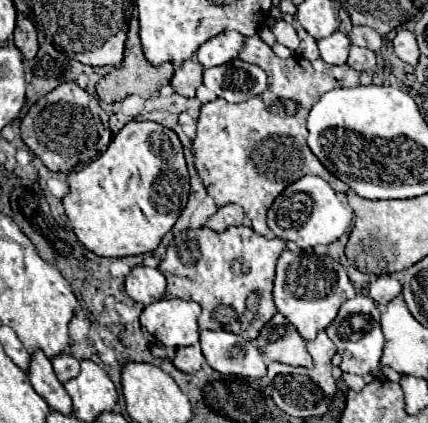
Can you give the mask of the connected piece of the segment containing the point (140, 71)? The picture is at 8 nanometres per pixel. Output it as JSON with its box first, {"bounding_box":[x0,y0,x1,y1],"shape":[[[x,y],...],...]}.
{"bounding_box":[96,17,174,103],"shape":[[[134,17],[130,21],[130,29],[128,29],[128,39],[126,39],[126,51],[124,51],[124,61],[122,65],[104,75],[98,83],[96,83],[96,93],[100,97],[100,101],[104,103],[116,103],[116,101],[122,101],[126,99],[128,95],[140,95],[142,99],[148,99],[152,97],[154,93],[160,91],[162,85],[168,85],[170,79],[174,77],[174,69],[172,69],[172,63],[164,63],[160,67],[154,67],[146,61],[144,53],[142,53],[142,45],[140,45],[140,37],[138,37],[138,19]]]}

